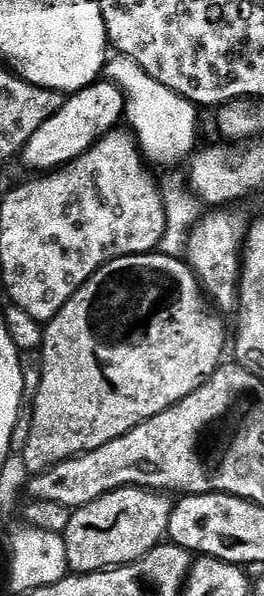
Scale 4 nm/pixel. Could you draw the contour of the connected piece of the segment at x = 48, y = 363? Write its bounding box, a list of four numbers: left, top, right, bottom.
[20,250,226,474]

